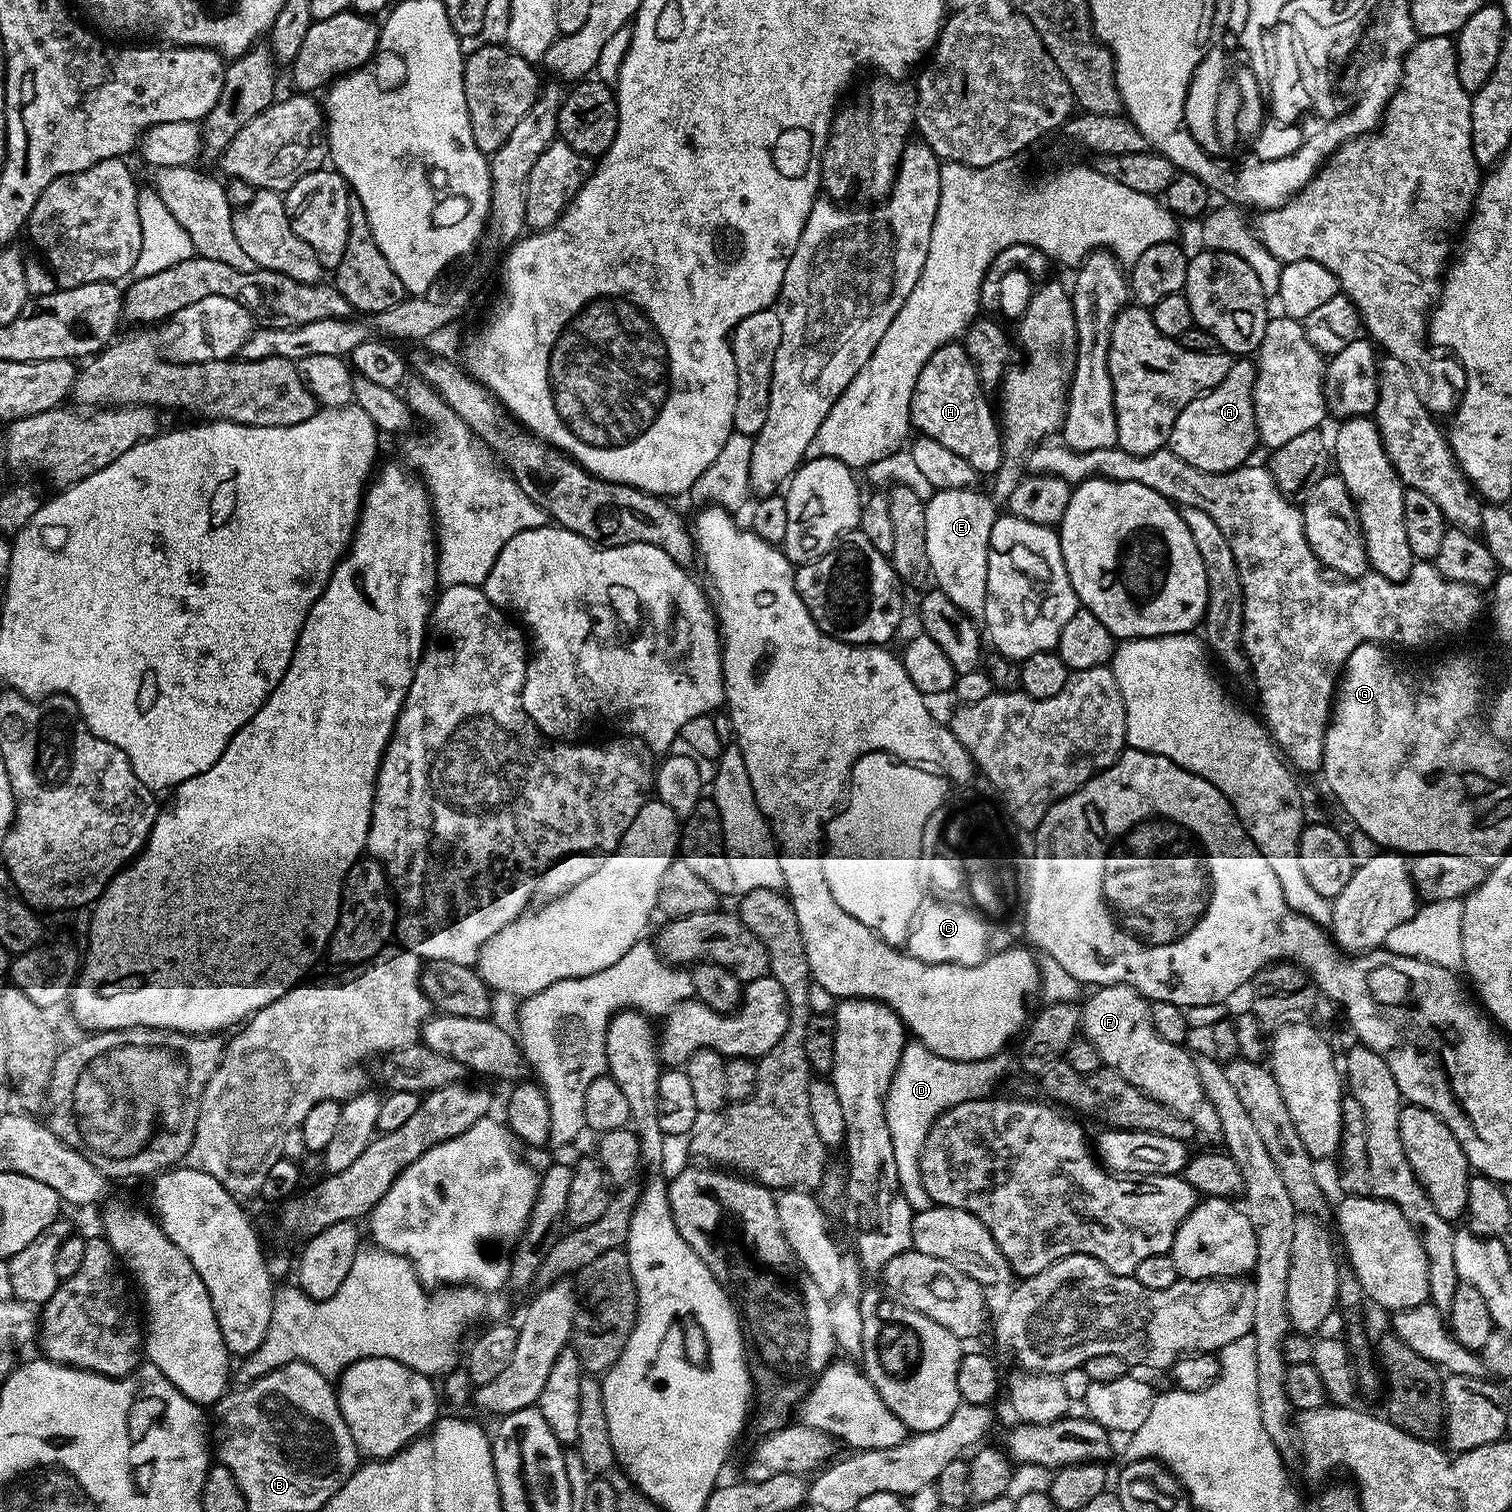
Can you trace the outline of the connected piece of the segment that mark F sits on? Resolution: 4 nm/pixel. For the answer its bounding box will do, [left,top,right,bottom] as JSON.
[1080,984,1222,1141]

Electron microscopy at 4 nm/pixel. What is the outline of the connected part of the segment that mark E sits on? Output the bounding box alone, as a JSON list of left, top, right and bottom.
[925,488,998,621]

